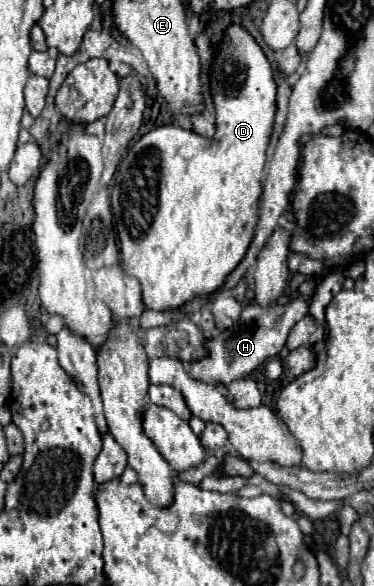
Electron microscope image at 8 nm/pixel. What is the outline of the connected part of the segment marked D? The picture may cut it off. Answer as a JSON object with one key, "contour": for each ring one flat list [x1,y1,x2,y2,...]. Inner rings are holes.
{"contour":[[231,25,227,29,225,39,219,45,219,53,217,53,215,59,217,61,211,65,211,95,213,95,215,117,217,117,215,141,203,141,201,135,187,131,183,127,177,127,177,125,157,127,157,129,149,131,147,135,143,135,127,151,125,159,117,167,115,187,111,191,111,209,113,209,113,217,115,217,115,225,117,225,119,243,121,243,121,265,129,275,139,279,139,283,143,287,143,303,145,303,147,309,153,309,153,311,169,311,173,307,181,307,181,303,189,303,189,299,193,299,193,295,209,295,209,291,217,291,217,287,221,287,221,283,225,281,225,275,229,275,229,271,233,271,233,267,237,267,237,263,241,263,241,259,245,257,245,251,247,251,247,247,253,239,253,231,255,231,255,225,257,225,259,195,261,195,261,173,263,173,269,137,271,137,271,129,273,129,277,87,275,87,275,81,273,81,271,65,269,65,267,57,263,55,261,47,239,25]]}

